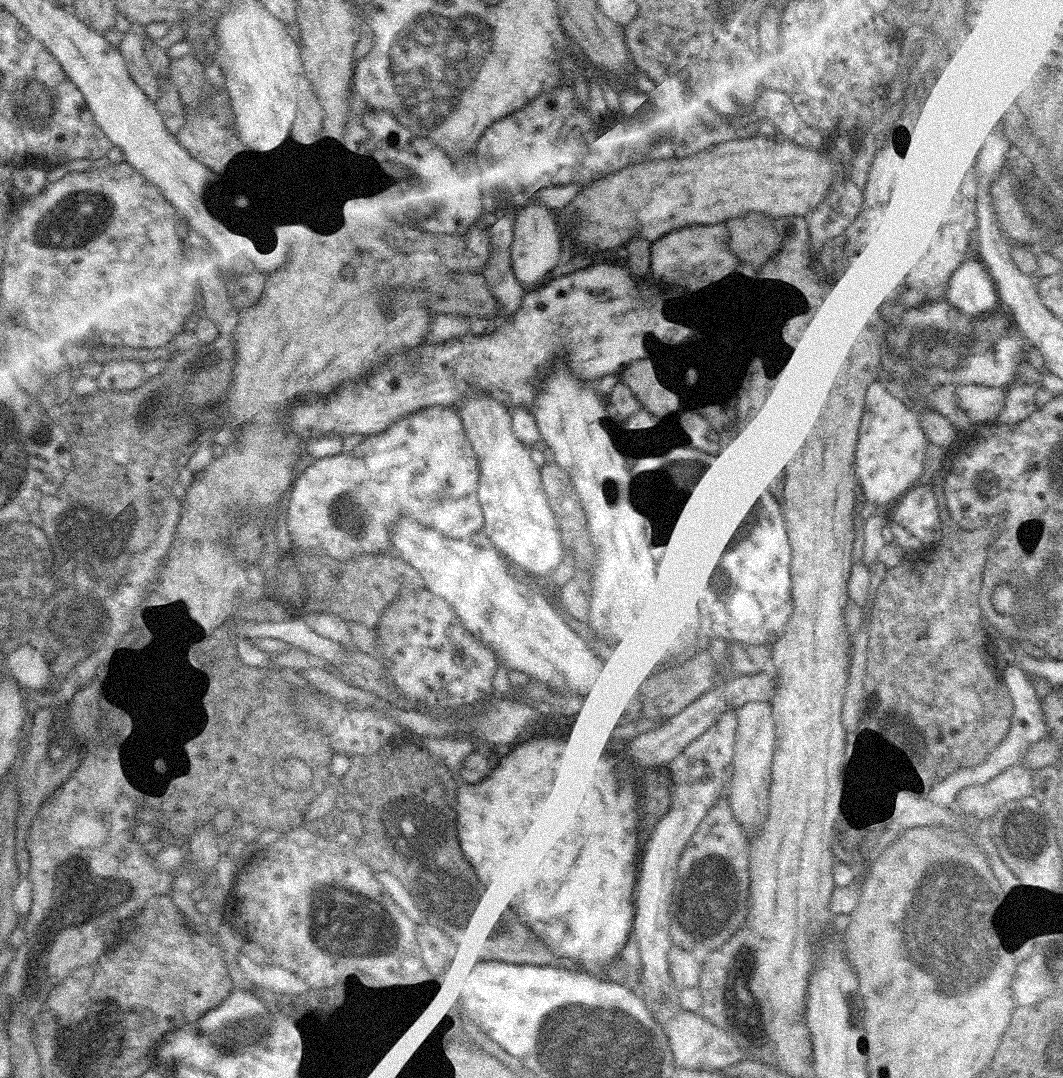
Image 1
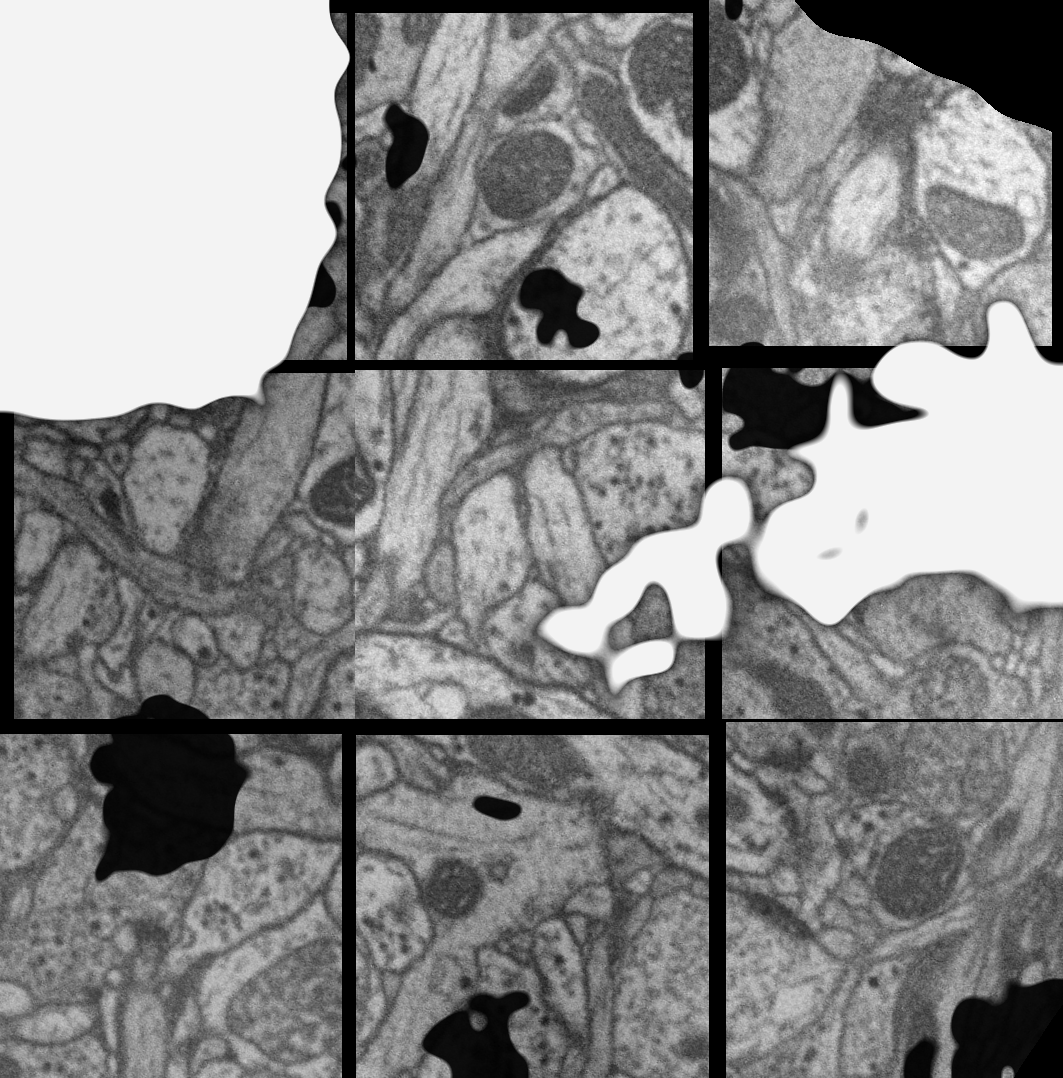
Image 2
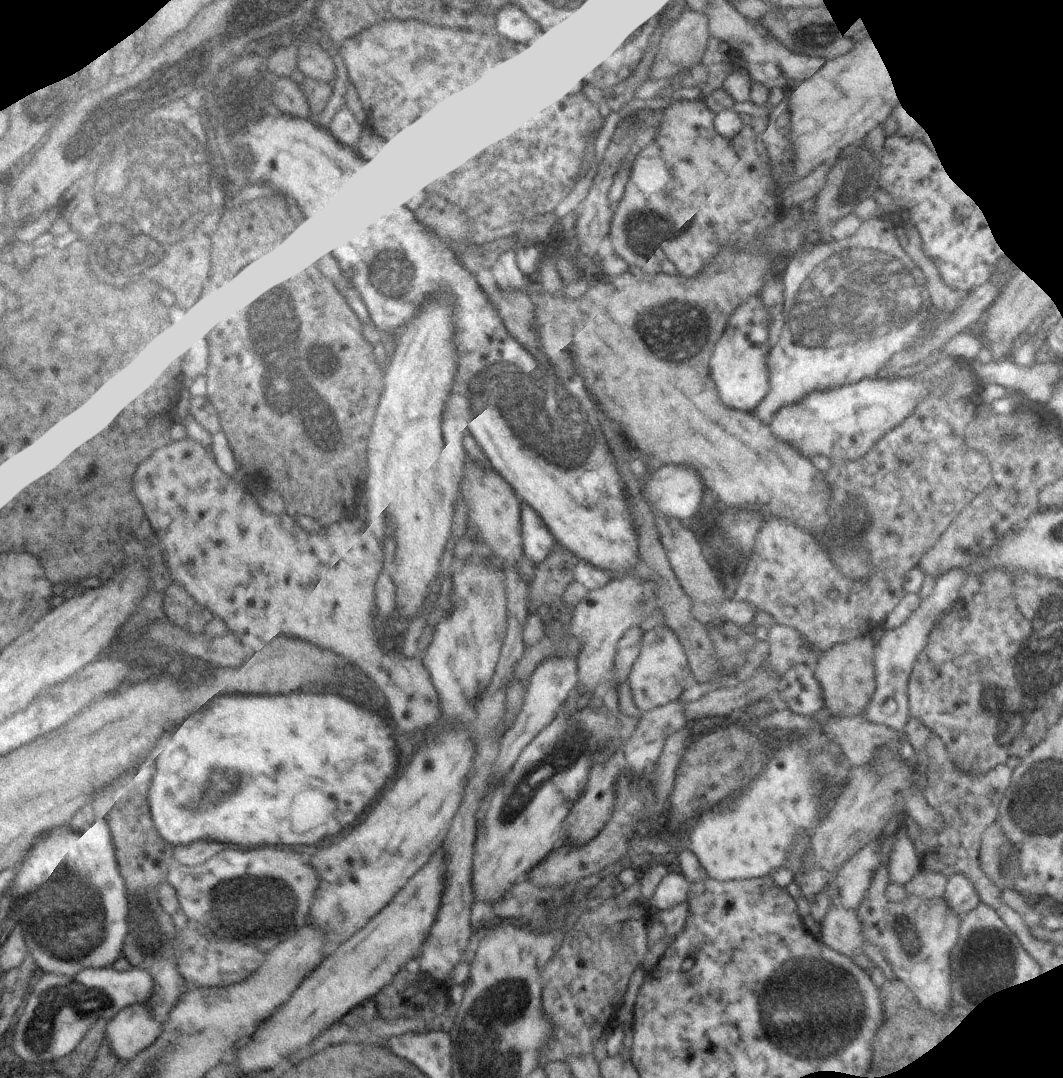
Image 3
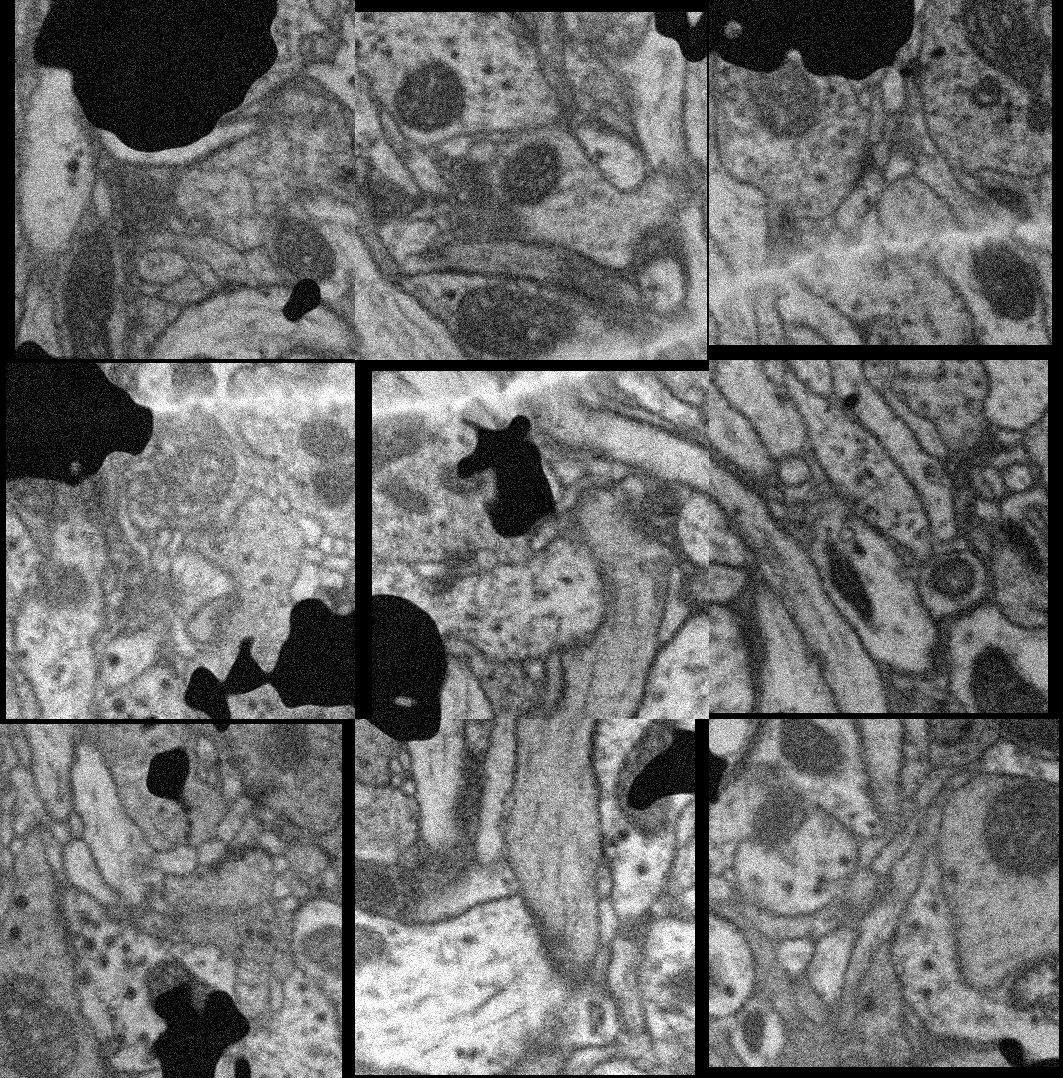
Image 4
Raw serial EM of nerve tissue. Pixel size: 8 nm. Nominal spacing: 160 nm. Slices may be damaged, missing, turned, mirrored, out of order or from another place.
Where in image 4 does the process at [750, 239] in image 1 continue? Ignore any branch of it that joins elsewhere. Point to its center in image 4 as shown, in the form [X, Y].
[908, 207]

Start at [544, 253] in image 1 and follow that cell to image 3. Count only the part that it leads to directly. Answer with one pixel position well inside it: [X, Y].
[677, 492]

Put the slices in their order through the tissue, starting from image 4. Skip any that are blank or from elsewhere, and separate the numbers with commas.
4, 3, 2, 1

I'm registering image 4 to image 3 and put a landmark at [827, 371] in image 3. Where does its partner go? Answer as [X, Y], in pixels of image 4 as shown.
[663, 65]

